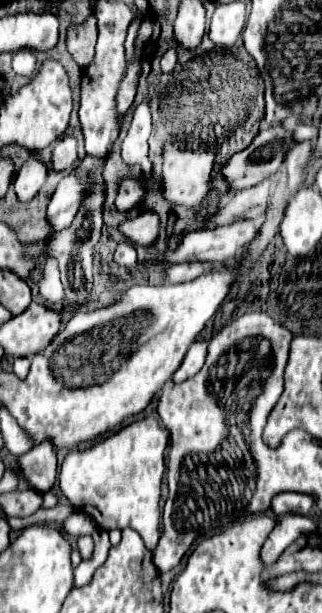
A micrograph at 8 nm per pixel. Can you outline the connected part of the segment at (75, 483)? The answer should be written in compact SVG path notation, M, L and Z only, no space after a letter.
M154 418L136 420L104 442L88 450L70 450L62 462L58 484L68 502L86 512L102 530L136 530L148 550L156 548L160 538L160 502L164 450L168 446L168 430Z

